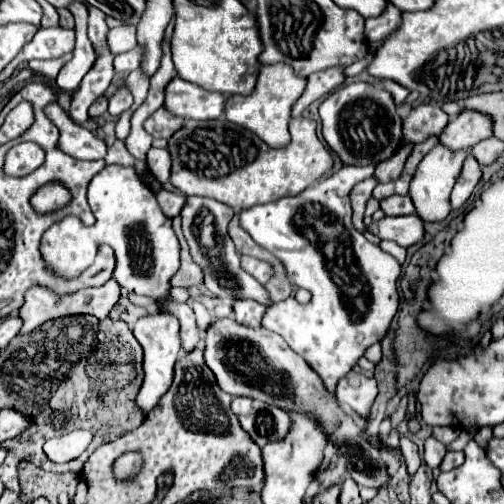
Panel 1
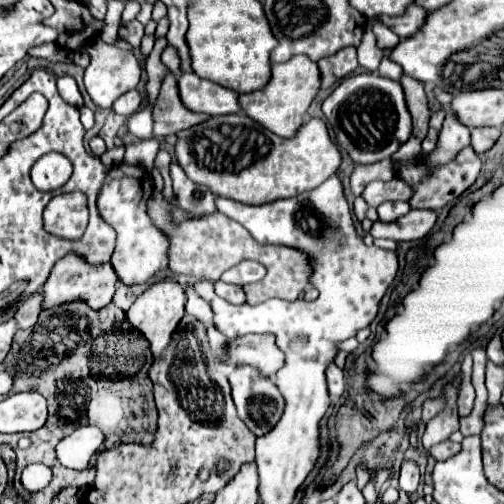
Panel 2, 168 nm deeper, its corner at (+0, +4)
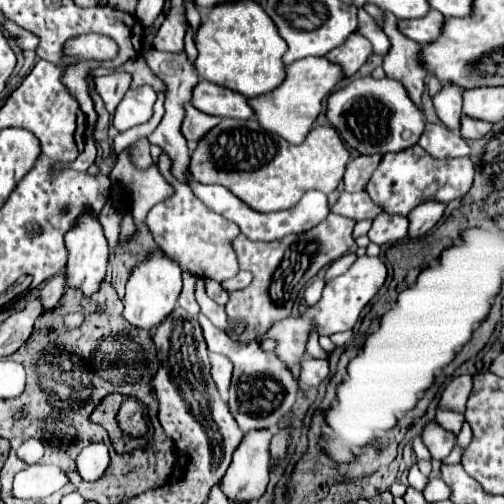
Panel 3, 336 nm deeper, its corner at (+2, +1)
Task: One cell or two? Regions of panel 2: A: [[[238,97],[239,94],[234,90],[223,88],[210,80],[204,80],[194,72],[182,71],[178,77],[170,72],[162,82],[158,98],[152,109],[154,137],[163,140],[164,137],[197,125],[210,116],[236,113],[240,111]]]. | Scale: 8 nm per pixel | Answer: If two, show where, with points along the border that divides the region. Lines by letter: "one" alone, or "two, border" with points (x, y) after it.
A: two, border (177, 77), (177, 94), (180, 101), (189, 110), (209, 116)

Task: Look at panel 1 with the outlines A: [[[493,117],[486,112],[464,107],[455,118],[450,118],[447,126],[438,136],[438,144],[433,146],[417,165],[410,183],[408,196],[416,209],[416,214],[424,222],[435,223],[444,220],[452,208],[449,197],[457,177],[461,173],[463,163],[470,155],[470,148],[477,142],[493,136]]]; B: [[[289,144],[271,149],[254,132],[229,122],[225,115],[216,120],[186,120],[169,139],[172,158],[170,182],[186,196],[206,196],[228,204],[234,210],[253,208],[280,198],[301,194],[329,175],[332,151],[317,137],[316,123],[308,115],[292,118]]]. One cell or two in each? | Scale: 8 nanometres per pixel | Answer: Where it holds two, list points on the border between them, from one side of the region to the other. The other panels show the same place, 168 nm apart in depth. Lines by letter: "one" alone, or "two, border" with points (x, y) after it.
A: two, border (439, 143), (453, 150), (469, 149)
B: one

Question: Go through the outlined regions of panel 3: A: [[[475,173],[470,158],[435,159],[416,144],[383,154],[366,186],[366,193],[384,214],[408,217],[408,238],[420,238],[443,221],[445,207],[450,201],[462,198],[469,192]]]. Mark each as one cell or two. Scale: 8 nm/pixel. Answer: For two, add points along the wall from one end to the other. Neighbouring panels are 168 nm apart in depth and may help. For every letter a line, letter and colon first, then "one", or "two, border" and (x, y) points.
A: two, border (447, 203), (441, 200), (425, 200), (418, 204), (408, 216)

